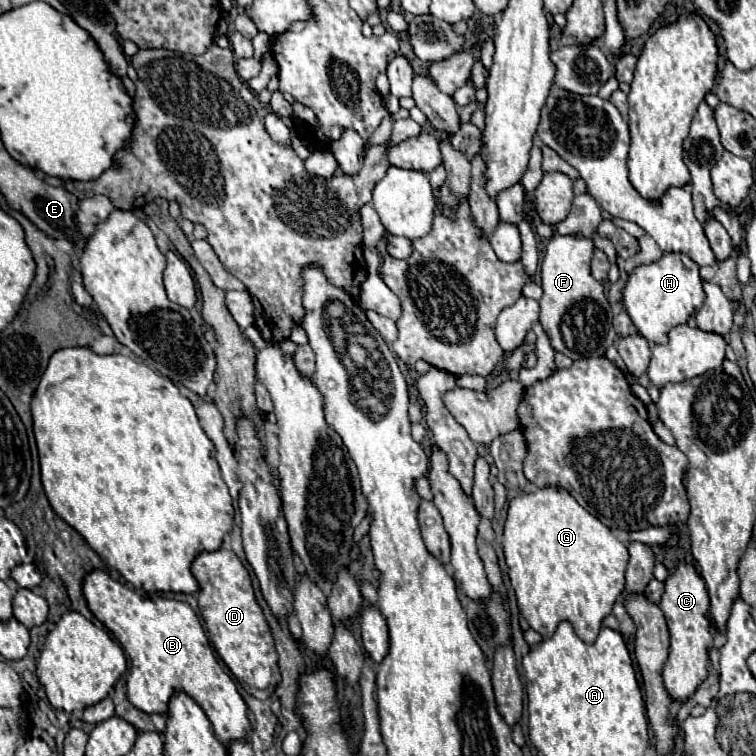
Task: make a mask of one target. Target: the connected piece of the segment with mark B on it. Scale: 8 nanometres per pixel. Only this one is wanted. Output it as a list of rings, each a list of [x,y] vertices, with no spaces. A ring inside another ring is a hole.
[[[95,568],[83,580],[83,596],[89,610],[119,640],[131,660],[127,676],[129,702],[147,712],[167,712],[167,702],[175,690],[187,692],[207,714],[217,738],[227,746],[235,738],[245,738],[249,730],[247,706],[235,682],[219,666],[205,630],[187,602],[169,598],[143,598],[125,584],[113,580],[105,570]]]

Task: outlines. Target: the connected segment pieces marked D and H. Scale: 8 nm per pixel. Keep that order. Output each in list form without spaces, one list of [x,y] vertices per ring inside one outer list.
[[[233,550],[201,552],[191,564],[191,572],[199,582],[199,608],[208,638],[219,658],[227,664],[233,676],[245,688],[269,690],[281,680],[277,668],[277,654],[273,650],[273,636],[263,618],[263,610],[255,600],[249,572]]]
[[[665,254],[661,260],[643,264],[629,274],[623,288],[623,306],[639,334],[651,344],[665,344],[673,326],[685,324],[705,302],[699,266],[683,254]]]

